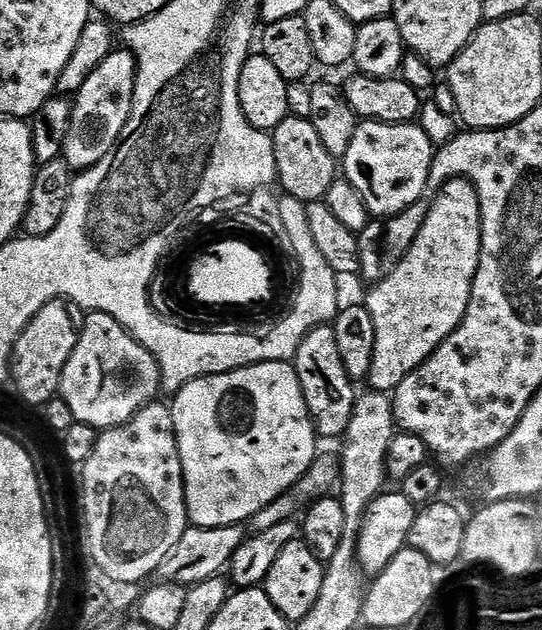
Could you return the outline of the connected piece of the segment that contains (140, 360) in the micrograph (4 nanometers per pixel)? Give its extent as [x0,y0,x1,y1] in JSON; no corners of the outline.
[59,311,162,422]

